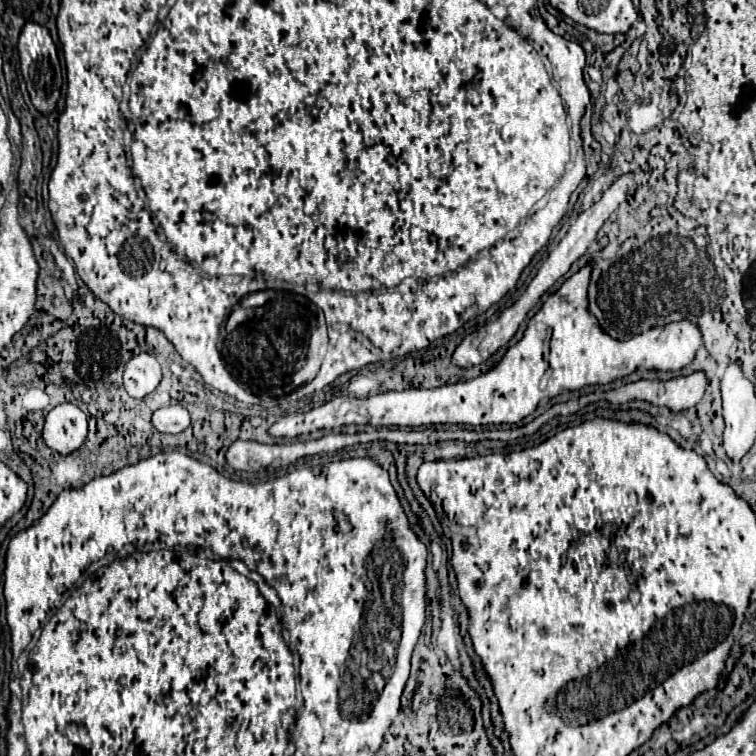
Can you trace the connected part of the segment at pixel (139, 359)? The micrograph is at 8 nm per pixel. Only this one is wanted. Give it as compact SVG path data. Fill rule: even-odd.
M138 354L134 356L124 370L124 388L132 398L144 398L146 394L154 392L162 380L162 370L152 354Z

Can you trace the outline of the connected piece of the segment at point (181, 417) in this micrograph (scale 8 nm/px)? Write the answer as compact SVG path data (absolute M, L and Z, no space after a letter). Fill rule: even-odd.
M180 404L176 406L166 406L154 412L152 416L152 424L160 430L160 432L168 432L168 434L178 434L182 430L186 430L190 426L190 414L186 408L182 408Z

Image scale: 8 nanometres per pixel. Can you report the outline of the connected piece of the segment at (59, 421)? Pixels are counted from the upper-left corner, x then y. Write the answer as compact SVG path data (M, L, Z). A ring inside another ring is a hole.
M58 404L46 414L44 430L52 430L52 442L68 442L70 454L84 444L88 434L88 420L78 406Z

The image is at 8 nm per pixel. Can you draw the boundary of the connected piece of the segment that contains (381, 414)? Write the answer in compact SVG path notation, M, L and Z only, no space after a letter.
M590 264L574 272L564 284L550 294L542 308L528 320L524 336L518 344L510 346L502 360L478 378L448 384L440 388L416 388L402 392L384 392L368 398L338 396L324 406L312 408L304 414L290 414L280 418L272 428L272 436L294 438L312 430L330 430L346 424L370 426L434 426L434 424L516 424L532 414L542 398L552 398L562 392L578 390L590 384L608 384L622 378L644 364L656 370L680 370L690 364L694 352L702 346L702 334L690 320L670 322L638 334L630 340L614 340L606 334L586 306Z

